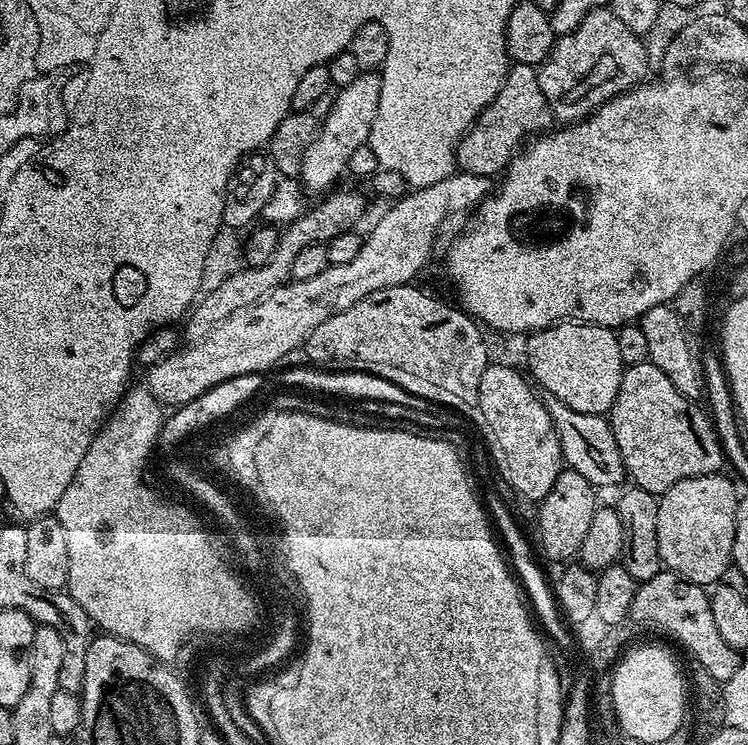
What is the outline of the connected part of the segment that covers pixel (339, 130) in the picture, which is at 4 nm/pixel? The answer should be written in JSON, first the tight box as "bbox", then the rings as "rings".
{"bbox":[298,70,381,193],"rings":[[[364,70],[358,78],[354,78],[354,82],[350,82],[350,86],[339,89],[335,93],[336,101],[333,102],[328,117],[322,120],[316,137],[312,139],[302,158],[298,179],[309,193],[327,193],[333,187],[331,184],[340,175],[343,177],[347,173],[350,154],[354,154],[354,150],[358,150],[358,146],[366,144],[370,138],[381,90],[380,72]]]}

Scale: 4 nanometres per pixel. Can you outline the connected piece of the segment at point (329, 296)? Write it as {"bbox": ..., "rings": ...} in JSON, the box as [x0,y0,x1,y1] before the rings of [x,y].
{"bbox":[146,171,494,406],"rings":[[[462,171],[453,172],[450,178],[442,178],[442,182],[434,182],[434,186],[425,188],[413,188],[405,191],[380,217],[372,228],[372,233],[364,236],[362,250],[358,250],[357,256],[351,262],[341,264],[329,264],[322,274],[305,280],[292,280],[283,284],[281,288],[275,288],[266,299],[259,300],[254,306],[246,306],[246,310],[238,310],[222,322],[222,326],[215,328],[206,338],[189,343],[188,348],[180,348],[169,356],[164,356],[148,372],[146,387],[155,400],[161,405],[179,406],[193,402],[202,394],[206,394],[219,383],[227,379],[236,378],[239,375],[254,375],[256,373],[267,373],[267,368],[272,368],[283,356],[288,356],[292,351],[299,349],[314,334],[317,326],[322,326],[326,318],[334,318],[342,310],[350,310],[354,302],[366,298],[366,294],[374,294],[374,290],[382,290],[390,286],[413,283],[416,275],[428,264],[432,256],[432,247],[436,244],[436,235],[440,227],[447,222],[451,216],[459,212],[471,213],[479,208],[481,202],[494,191],[494,180],[491,176],[475,176]]]}

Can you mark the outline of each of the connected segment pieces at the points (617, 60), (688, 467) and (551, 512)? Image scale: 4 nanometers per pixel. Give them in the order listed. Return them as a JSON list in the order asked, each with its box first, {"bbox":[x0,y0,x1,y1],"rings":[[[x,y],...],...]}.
[{"bbox":[538,7,649,125],"rings":[[[611,7],[596,8],[586,18],[582,18],[580,25],[570,34],[559,37],[547,60],[538,68],[538,86],[542,86],[542,94],[546,94],[546,102],[550,106],[553,117],[565,125],[576,123],[592,115],[608,100],[618,94],[629,92],[649,75],[648,48],[645,41],[625,26],[618,14],[612,12]]]},{"bbox":[610,364,726,494],"rings":[[[639,364],[625,368],[618,394],[612,403],[610,423],[614,430],[614,442],[618,442],[618,450],[622,454],[624,471],[630,477],[631,483],[647,492],[662,494],[674,486],[674,482],[682,482],[682,478],[705,476],[711,472],[720,472],[726,464],[724,449],[720,447],[720,437],[709,413],[700,409],[699,403],[685,398],[653,364]]]},{"bbox":[536,467,598,562],"rings":[[[561,467],[558,478],[554,478],[554,486],[550,486],[550,494],[546,494],[543,500],[539,501],[540,513],[536,516],[536,528],[540,531],[540,548],[550,559],[568,562],[579,553],[582,538],[586,538],[598,507],[596,495],[597,489],[589,480],[582,478],[578,470]]]}]

